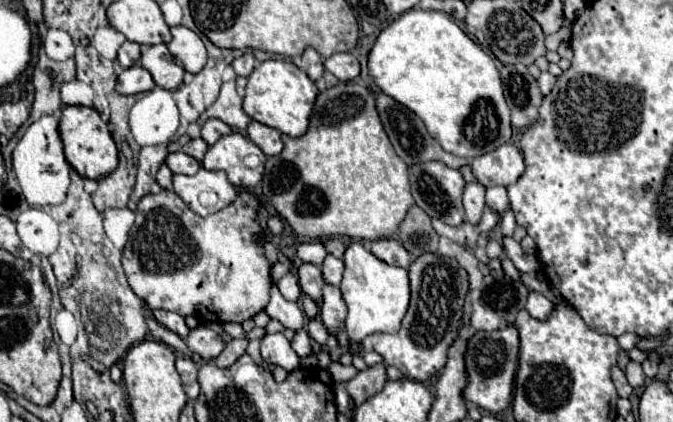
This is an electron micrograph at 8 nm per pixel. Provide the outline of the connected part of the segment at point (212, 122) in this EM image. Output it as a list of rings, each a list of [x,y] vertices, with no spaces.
[[[208,119],[202,127],[202,139],[208,143],[208,145],[214,145],[220,137],[224,135],[230,135],[232,133],[232,127],[222,123],[220,119]]]

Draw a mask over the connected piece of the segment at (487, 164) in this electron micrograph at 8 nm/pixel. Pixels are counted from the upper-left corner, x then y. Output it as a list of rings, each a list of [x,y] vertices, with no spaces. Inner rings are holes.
[[[504,143],[492,153],[474,157],[470,163],[474,177],[484,187],[494,187],[494,185],[508,187],[516,183],[518,177],[524,173],[524,157],[520,149],[512,143]]]

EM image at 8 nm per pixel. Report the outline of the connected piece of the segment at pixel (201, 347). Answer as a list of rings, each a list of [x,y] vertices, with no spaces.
[[[204,325],[190,329],[186,337],[186,345],[190,347],[190,351],[198,353],[202,359],[216,359],[224,349],[224,341],[220,333]]]

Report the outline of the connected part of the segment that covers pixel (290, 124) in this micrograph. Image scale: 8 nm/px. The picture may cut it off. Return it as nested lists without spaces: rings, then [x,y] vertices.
[[[268,59],[260,63],[248,77],[242,109],[252,121],[274,127],[284,135],[300,137],[308,129],[308,119],[310,119],[316,95],[318,95],[318,89],[314,81],[310,81],[308,75],[300,71],[294,63],[288,63],[282,59]]]

